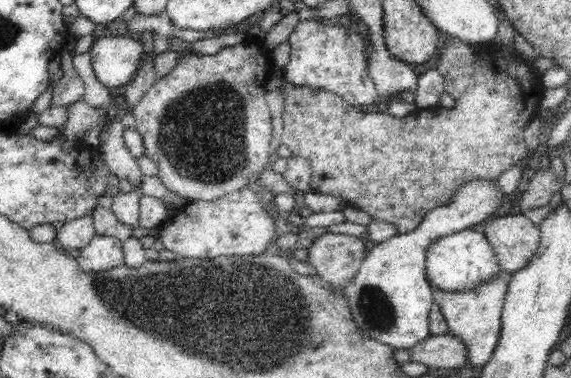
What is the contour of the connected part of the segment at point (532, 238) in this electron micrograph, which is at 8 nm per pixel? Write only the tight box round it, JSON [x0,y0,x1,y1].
[480,214,540,274]

